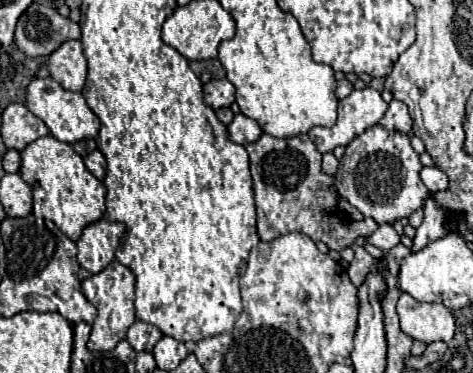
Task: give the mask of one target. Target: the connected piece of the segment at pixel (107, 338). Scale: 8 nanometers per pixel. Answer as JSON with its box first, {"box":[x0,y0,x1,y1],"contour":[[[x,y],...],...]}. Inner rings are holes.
{"box":[81,260,135,350],"contour":[[[113,260],[99,274],[93,274],[87,280],[83,280],[81,290],[83,290],[85,298],[97,308],[97,318],[93,322],[93,330],[91,330],[91,338],[87,342],[87,348],[91,348],[91,350],[111,350],[111,348],[115,348],[115,344],[119,340],[125,340],[127,328],[135,322],[135,306],[133,306],[135,276],[131,274],[129,268],[125,268],[123,264]]]}

